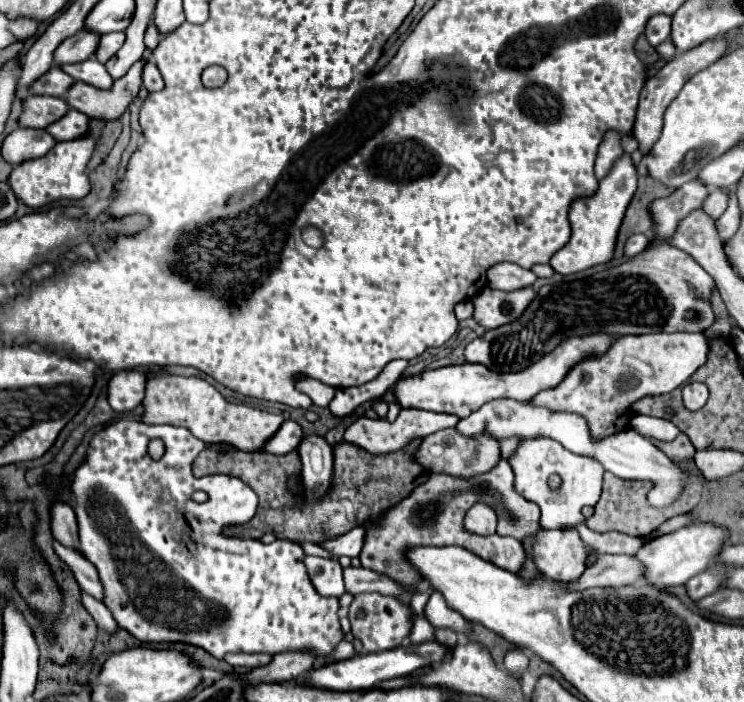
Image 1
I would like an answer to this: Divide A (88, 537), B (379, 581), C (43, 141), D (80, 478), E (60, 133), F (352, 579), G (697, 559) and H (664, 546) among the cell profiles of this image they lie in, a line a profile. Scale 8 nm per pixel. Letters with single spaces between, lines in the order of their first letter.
A D
B F
C
E
G H

